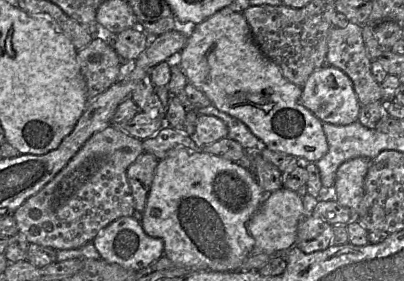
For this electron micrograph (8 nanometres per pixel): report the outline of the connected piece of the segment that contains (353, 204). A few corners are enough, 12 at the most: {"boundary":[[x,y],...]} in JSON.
{"boundary":[[371,160],[344,162],[335,177],[335,200],[355,213]]}

